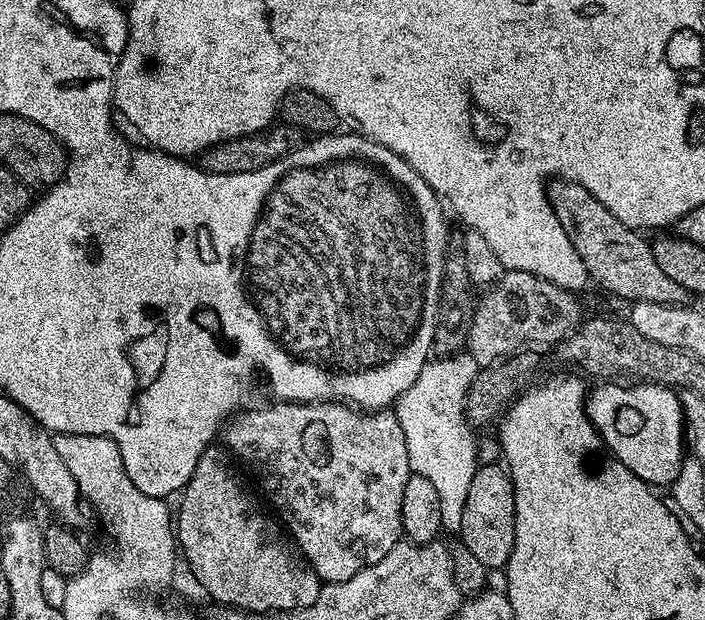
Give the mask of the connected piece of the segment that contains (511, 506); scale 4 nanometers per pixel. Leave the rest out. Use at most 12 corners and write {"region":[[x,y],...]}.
{"region":[[496,464],[477,467],[458,534],[485,568],[507,567],[516,493]]}

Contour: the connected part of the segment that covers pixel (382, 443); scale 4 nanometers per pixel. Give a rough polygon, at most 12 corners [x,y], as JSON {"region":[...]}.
{"region":[[272,402],[223,443],[321,582],[401,543],[395,411]]}

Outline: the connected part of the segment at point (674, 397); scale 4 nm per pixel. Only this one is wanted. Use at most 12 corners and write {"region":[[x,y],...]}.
{"region":[[606,382],[588,420],[611,459],[671,486],[686,459],[680,396]]}

